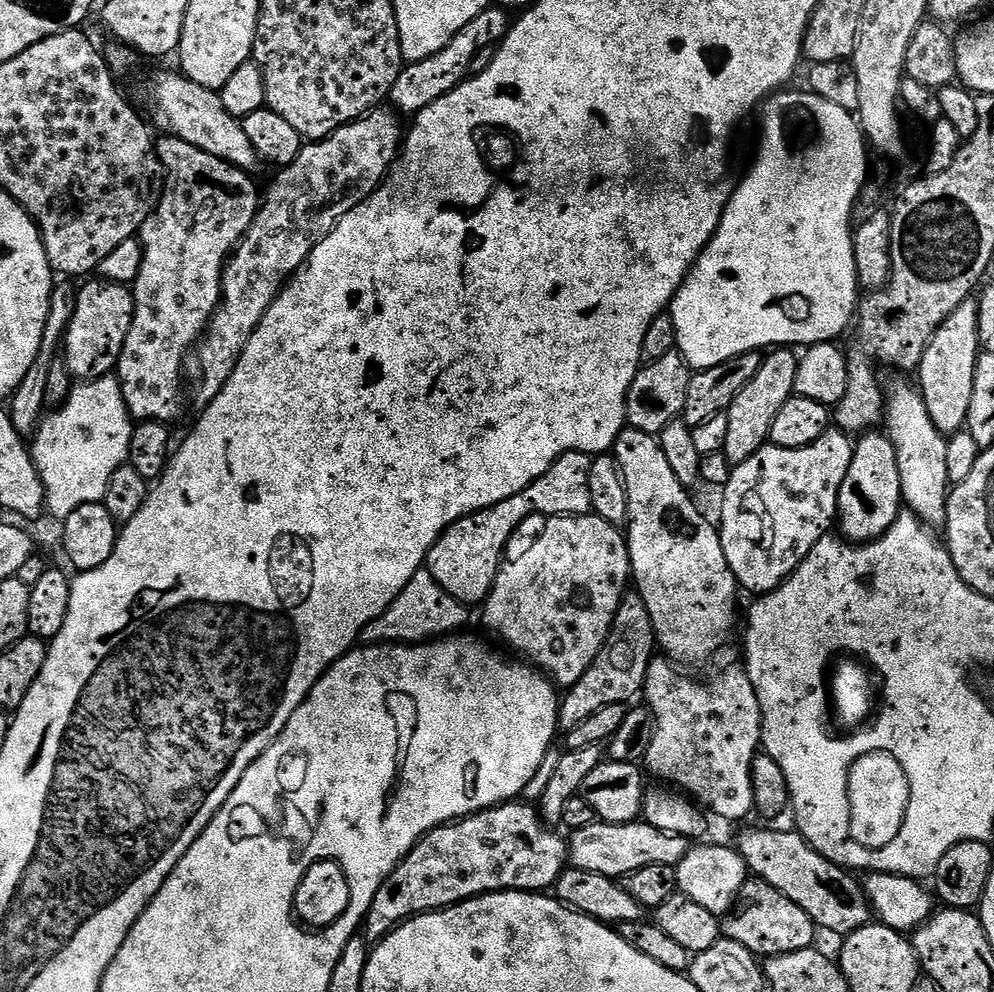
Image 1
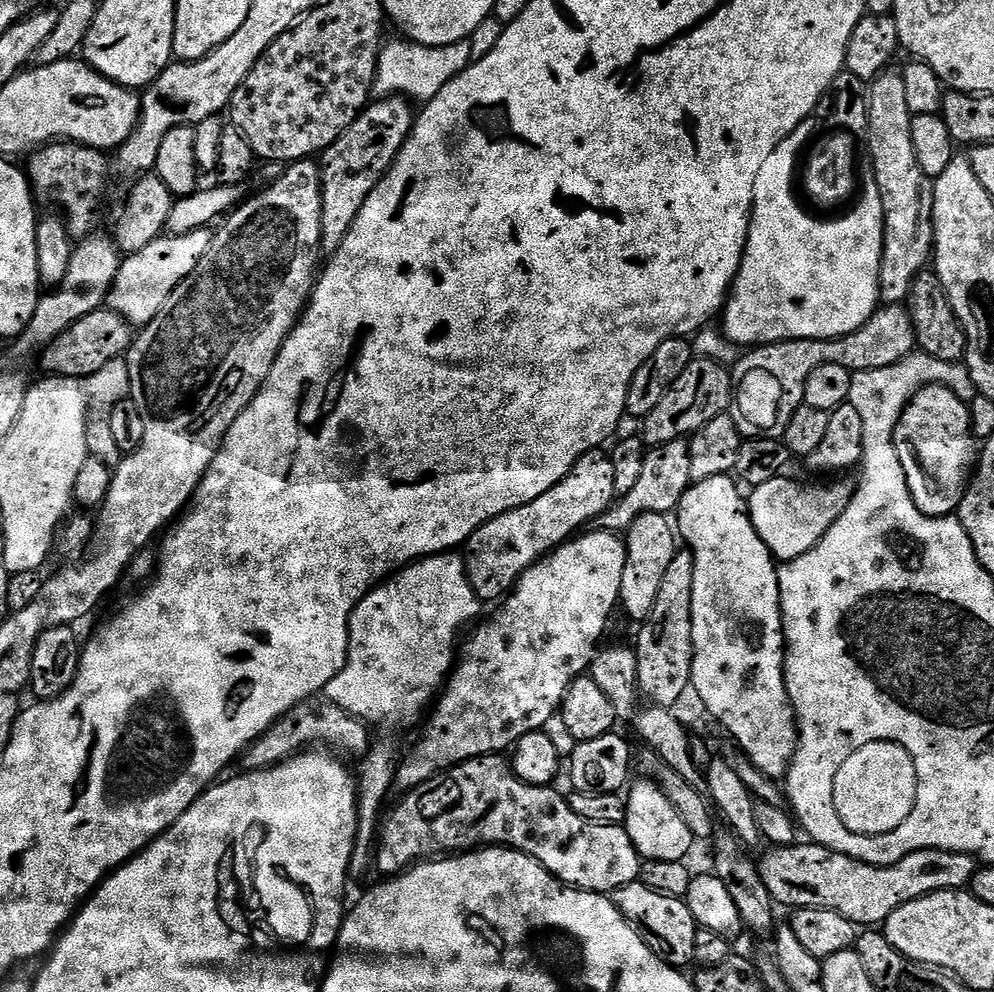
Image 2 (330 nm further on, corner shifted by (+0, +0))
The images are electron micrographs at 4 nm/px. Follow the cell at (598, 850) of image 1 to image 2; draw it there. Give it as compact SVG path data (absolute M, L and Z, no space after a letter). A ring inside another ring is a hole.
M797 842L788 848L772 846L767 850L769 852L764 857L759 857L758 867L762 874L762 882L766 882L766 890L770 890L773 901L777 905L785 904L788 910L798 908L834 910L838 914L842 914L842 918L850 918L850 922L857 926L883 925L884 920L890 918L890 914L894 914L894 910L898 910L898 906L906 906L906 902L914 902L914 898L922 898L935 892L967 889L971 885L978 867L975 856L965 852L947 852L937 848L911 852L906 854L906 858L885 868L855 860L846 854L811 842Z

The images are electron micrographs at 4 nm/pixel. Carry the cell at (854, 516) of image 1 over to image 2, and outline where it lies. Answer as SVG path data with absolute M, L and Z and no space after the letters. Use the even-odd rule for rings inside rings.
M929 384L920 389L904 408L902 418L896 427L896 453L898 462L906 474L906 482L918 510L928 516L950 516L959 509L966 482L971 480L974 465L978 460L978 441L972 434L968 404L960 400L949 388L942 384Z

